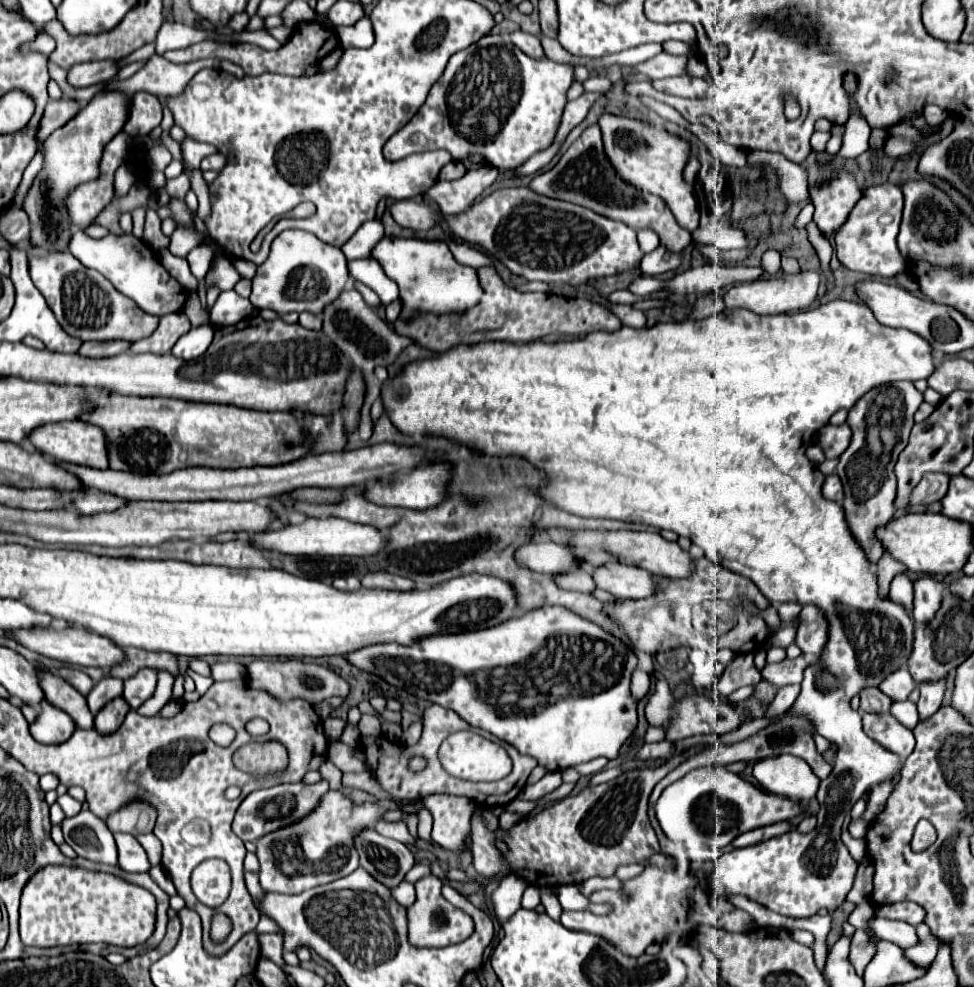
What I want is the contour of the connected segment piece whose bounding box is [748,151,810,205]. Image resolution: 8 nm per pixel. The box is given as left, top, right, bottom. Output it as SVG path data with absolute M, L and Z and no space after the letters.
M750 151L748 153L748 163L762 163L774 169L776 177L778 177L778 189L782 199L786 201L786 205L800 205L800 203L808 203L810 201L810 193L808 193L808 173L788 161L784 155L778 153L768 153L768 151Z

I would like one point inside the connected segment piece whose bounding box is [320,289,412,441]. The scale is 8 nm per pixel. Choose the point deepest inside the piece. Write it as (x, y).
(353, 326)

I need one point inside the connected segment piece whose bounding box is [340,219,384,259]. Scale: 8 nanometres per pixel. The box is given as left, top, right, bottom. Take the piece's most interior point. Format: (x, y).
(358, 247)

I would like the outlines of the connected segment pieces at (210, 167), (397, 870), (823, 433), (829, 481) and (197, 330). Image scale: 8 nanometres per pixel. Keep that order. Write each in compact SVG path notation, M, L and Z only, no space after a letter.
M210 155L201 161L200 169L202 171L220 171L224 167L226 159L222 155Z
M366 829L356 837L360 865L382 885L394 889L414 867L414 853L400 841L386 839L374 829Z
M846 423L842 425L824 425L820 429L820 447L826 453L826 459L836 459L840 457L846 447L850 445L850 427Z
M828 475L824 485L822 485L822 495L828 499L828 501L834 501L834 503L840 503L844 499L844 491L842 491L842 483L836 475Z
M208 323L190 329L186 335L182 335L176 341L176 345L172 349L172 355L178 357L178 359L186 359L186 361L196 359L208 349L208 345L212 343L212 335L214 335L214 331Z

